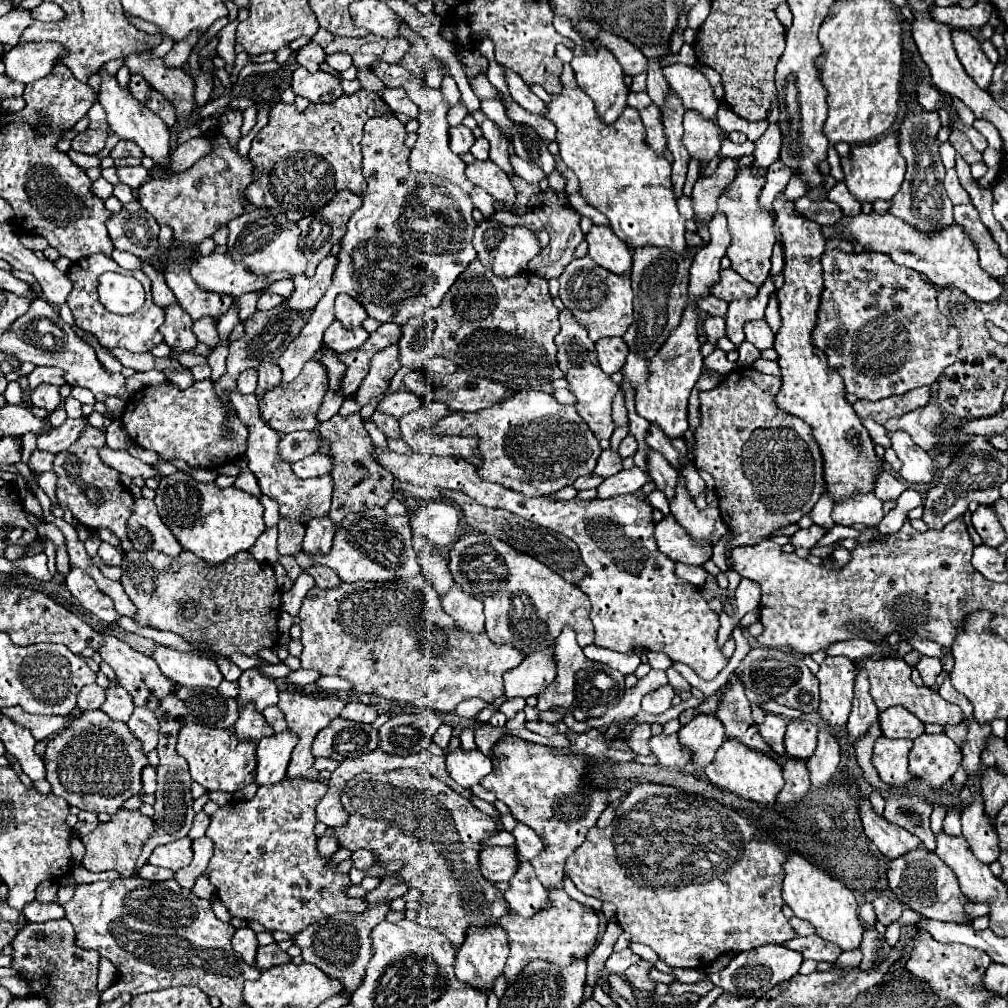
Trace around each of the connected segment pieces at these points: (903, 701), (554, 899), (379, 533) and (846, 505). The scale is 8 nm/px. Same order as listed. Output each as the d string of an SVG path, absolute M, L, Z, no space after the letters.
M881 659L881 661L865 661L857 663L857 671L867 669L869 681L871 681L871 695L875 699L875 705L885 711L893 705L901 705L909 709L913 715L917 715L923 723L941 723L941 725L957 725L963 723L963 711L959 705L953 705L945 701L939 693L931 691L929 687L917 687L911 681L911 667L903 659Z
M549 889L549 907L537 911L533 917L507 913L507 917L501 919L501 925L509 935L511 953L505 965L505 977L511 983L511 979L515 979L517 973L521 973L521 969L533 959L545 959L555 965L569 965L569 961L585 957L595 947L599 917L591 907L573 901L563 889Z
M383 507L361 513L349 513L335 529L331 551L313 557L313 563L331 567L341 581L395 581L419 573L415 549L411 545L411 527L405 515L391 517Z
M853 493L853 497L847 497L833 505L831 517L837 525L861 523L875 527L883 519L883 503L875 497L875 493Z

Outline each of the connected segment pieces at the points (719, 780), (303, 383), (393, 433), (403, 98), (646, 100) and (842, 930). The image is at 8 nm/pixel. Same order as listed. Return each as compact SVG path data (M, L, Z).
M725 739L723 745L717 749L713 761L705 767L705 775L709 777L709 781L717 787L723 787L743 799L751 799L763 805L771 805L775 803L781 785L783 785L783 775L781 775L781 765L769 757L767 753L749 749L747 745L743 745L737 739Z
M309 359L305 363L305 367L301 369L299 377L291 383L279 383L277 387L273 387L271 391L267 391L265 395L257 397L259 399L259 413L261 413L261 419L277 433L281 435L287 435L287 433L293 433L293 431L313 431L315 425L317 425L317 409L321 407L323 403L323 397L327 393L327 387L329 387L329 379L327 379L327 369Z
M375 411L371 415L371 421L387 435L387 437L393 437L393 439L399 439L401 435L397 433L397 425L399 421L393 417L393 415L387 415L387 413L381 413L381 411Z
M387 87L381 93L381 99L387 103L387 107L393 113L403 113L409 119L417 117L417 105L413 105L413 101L407 97L407 93L401 87Z
M629 91L627 105L629 105L629 107L633 107L633 109L637 109L637 111L641 111L641 109L645 109L645 107L649 107L649 105L651 105L651 97L647 95L647 91L639 91L639 93Z
M799 853L787 855L785 861L785 877L783 877L783 901L793 909L799 919L811 921L817 929L817 935L839 945L843 951L855 949L861 943L863 923L859 919L859 905L855 895L843 887L837 879L829 877L825 871L817 869L809 859Z

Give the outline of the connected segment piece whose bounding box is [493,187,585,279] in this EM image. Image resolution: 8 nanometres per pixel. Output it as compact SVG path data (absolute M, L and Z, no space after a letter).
M547 187L545 191L541 191L537 197L535 197L535 203L525 215L515 215L515 213L505 213L505 211L497 211L493 215L495 221L503 223L503 225L509 225L509 227L515 227L515 225L521 225L521 227L527 227L527 229L545 229L549 235L551 235L551 241L549 245L529 263L529 269L533 273L537 273L539 277L545 277L545 279L553 279L553 277L559 277L559 273L575 259L575 247L583 241L583 231L579 227L579 221L581 221L581 215L575 213L567 201L567 197L559 197L551 187Z

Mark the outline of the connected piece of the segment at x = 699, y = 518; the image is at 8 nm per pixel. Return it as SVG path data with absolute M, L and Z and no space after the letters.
M679 477L675 497L671 499L671 515L677 519L677 523L681 527L685 527L689 531L691 537L705 539L705 541L709 541L709 537L715 529L715 521L721 517L719 509L711 509L711 507L697 509L695 507L695 501L689 495L683 477Z

